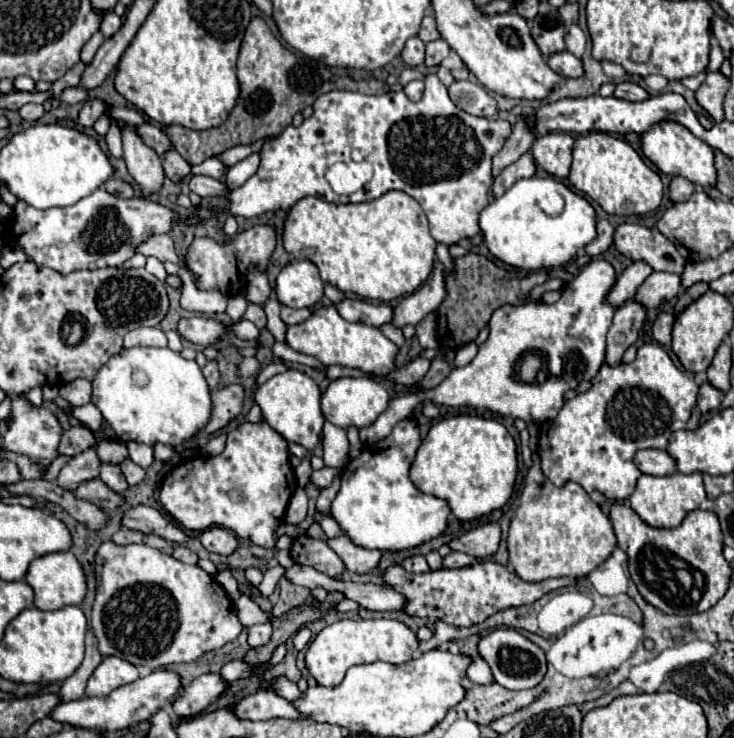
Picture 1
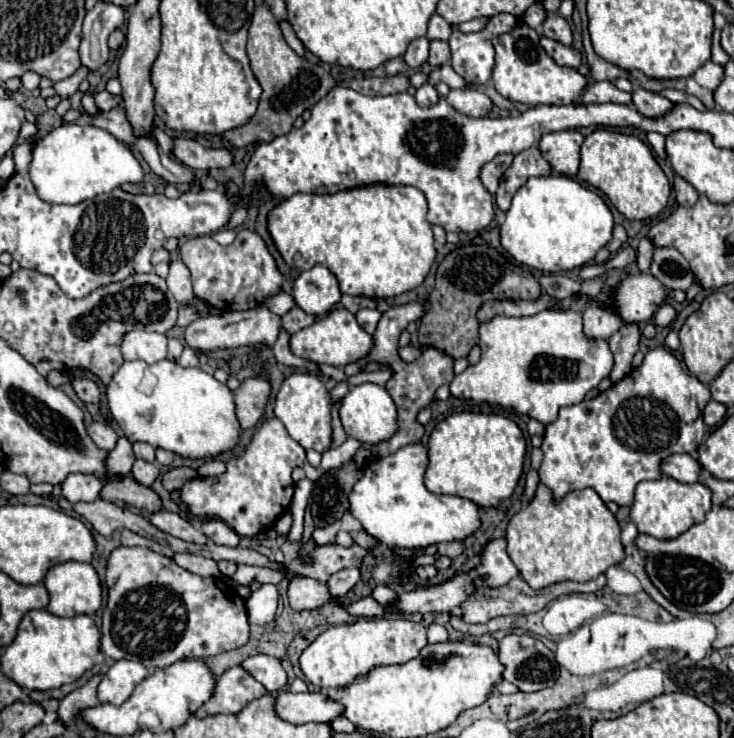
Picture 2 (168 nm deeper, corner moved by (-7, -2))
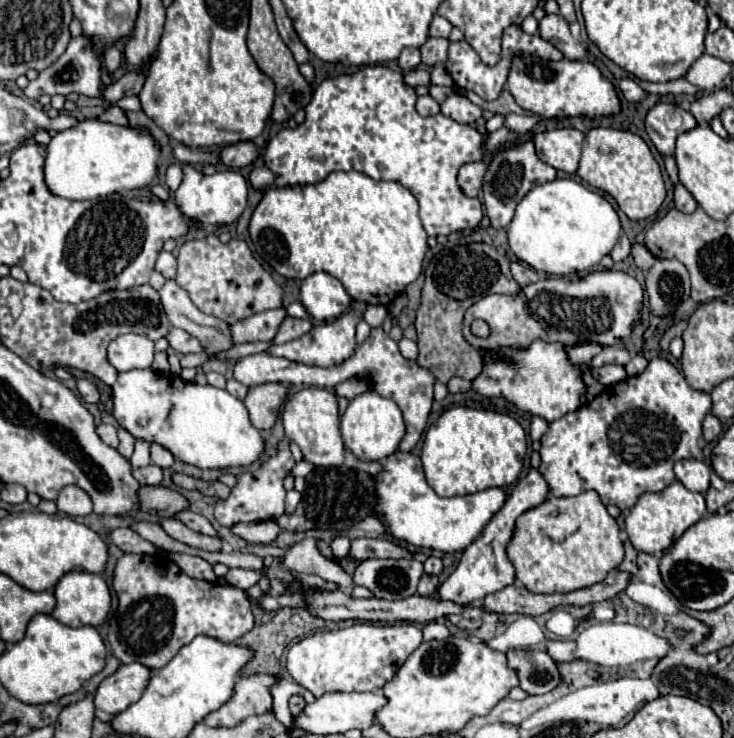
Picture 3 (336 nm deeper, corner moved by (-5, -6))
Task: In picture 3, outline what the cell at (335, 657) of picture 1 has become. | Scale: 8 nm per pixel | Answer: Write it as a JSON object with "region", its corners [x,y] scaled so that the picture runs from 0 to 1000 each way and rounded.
{"region":[[[482,844],[474,852],[428,858],[406,869],[392,882],[390,907],[398,920],[420,934],[428,944],[452,936],[512,936],[523,931],[556,888],[575,871],[575,855],[559,844],[550,847],[510,847]]]}

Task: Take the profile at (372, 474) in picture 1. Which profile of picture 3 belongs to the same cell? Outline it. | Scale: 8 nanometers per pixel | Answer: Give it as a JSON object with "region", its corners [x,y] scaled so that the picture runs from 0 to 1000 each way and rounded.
{"region":[[[537,614],[520,625],[523,636],[512,644],[512,671],[515,701],[529,711],[529,720],[548,736],[619,749],[632,747],[670,703],[670,698],[687,684],[689,665],[684,660],[668,660],[629,673],[597,673],[591,663],[580,654],[572,619],[561,614]]]}

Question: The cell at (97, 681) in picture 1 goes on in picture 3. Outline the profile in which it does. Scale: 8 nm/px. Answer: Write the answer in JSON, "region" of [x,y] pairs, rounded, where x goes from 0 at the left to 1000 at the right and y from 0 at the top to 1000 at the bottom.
{"region":[[[177,898],[177,901],[163,901],[163,907],[144,917],[128,944],[131,961],[147,966],[147,969],[161,969],[180,953],[185,953],[199,934],[199,925],[204,920],[204,907],[196,904],[193,898]]]}

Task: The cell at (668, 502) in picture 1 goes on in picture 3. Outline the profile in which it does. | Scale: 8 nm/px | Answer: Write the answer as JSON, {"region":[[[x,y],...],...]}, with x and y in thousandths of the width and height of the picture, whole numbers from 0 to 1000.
{"region":[[[924,649],[899,668],[877,668],[853,701],[853,722],[864,744],[877,749],[905,749],[929,722],[951,709],[962,698],[962,682],[956,668],[937,665]]]}

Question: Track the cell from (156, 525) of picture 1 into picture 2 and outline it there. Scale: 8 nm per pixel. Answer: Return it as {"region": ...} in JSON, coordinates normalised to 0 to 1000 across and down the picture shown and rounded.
{"region":[[[218,690],[218,692],[207,695],[207,698],[202,698],[202,706],[210,714],[215,714],[218,720],[223,720],[229,725],[237,725],[237,728],[243,728],[248,733],[259,733],[259,736],[281,736],[283,733],[283,728],[275,720],[270,720],[256,703],[245,701],[243,695]]]}

